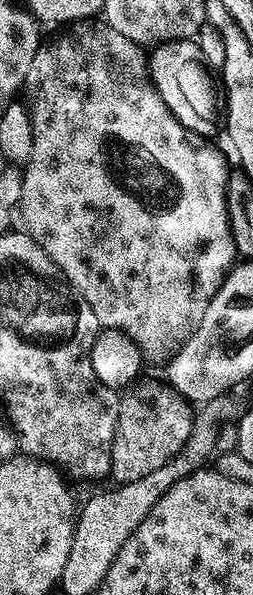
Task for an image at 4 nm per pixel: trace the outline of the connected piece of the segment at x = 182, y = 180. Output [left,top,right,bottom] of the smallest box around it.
[17,19,237,363]

